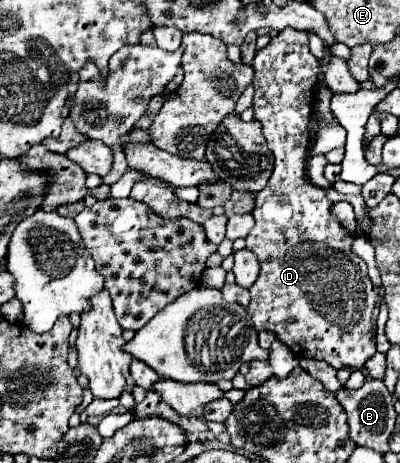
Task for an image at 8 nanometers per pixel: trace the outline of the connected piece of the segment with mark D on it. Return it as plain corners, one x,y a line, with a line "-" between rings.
285,28
271,36
269,44
255,54
253,68
255,118
263,126
265,140
275,156
275,168
267,186
255,196
255,226
247,236
247,248
257,254
261,264
259,278
249,288
251,304
247,306
247,312
259,332
273,332
277,340
289,346
299,358
323,360
337,370
343,366
361,370
363,362
375,354
375,320
381,298
379,288
367,276
367,264
351,252
353,238
331,216
331,202
325,198
325,190
313,186
305,176
305,160
311,146
309,124
313,114
313,96
317,76
321,74
319,60
309,52
305,32

